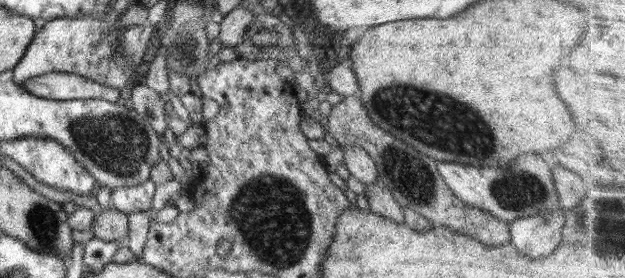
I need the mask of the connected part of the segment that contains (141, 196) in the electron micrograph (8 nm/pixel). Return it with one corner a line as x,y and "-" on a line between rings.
148,179
134,187
122,187
108,191
109,207
126,216
134,212
149,211
155,195
155,184

